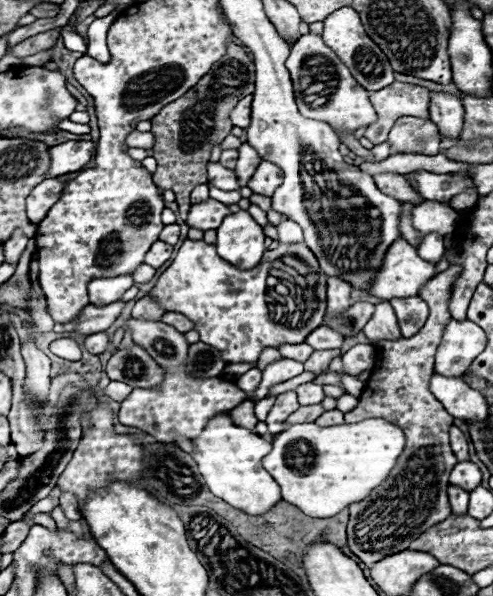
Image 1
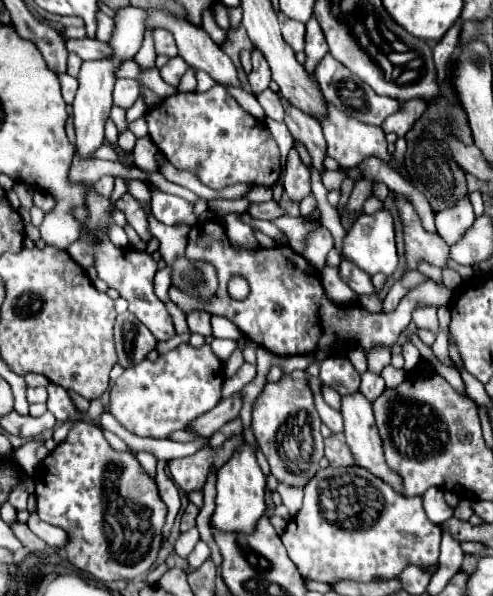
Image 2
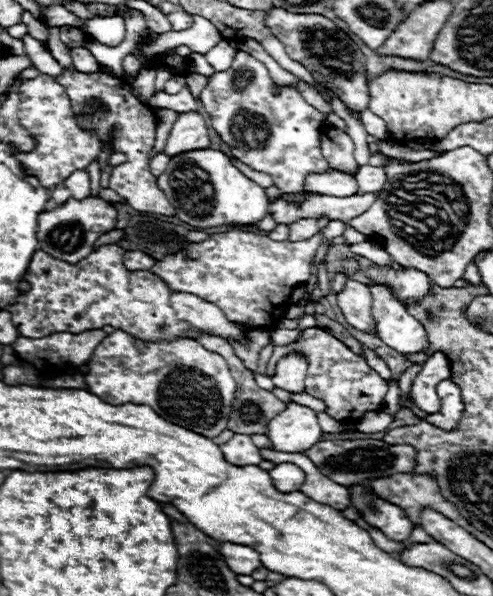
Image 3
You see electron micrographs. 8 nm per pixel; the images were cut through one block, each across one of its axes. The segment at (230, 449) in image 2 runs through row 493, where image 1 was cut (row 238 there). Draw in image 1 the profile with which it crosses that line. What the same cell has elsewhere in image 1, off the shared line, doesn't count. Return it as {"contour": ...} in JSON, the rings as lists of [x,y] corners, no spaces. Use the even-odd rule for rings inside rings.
{"contour":[[[186,238],[182,242],[182,246],[180,246],[180,250],[178,250],[178,254],[174,258],[174,262],[160,274],[156,286],[148,292],[148,296],[152,296],[152,300],[158,306],[162,306],[166,312],[178,312],[178,314],[184,314],[186,318],[190,318],[196,324],[196,332],[200,334],[200,340],[206,342],[206,344],[210,344],[210,346],[214,346],[214,348],[218,348],[222,352],[222,358],[226,362],[256,362],[258,356],[260,356],[260,352],[262,352],[262,348],[268,348],[268,346],[270,348],[278,348],[284,342],[288,342],[288,344],[300,344],[300,342],[304,342],[304,338],[308,336],[308,332],[312,332],[314,328],[318,328],[322,324],[322,316],[326,312],[326,280],[328,280],[328,276],[324,272],[320,272],[316,256],[302,242],[298,242],[298,244],[282,244],[280,242],[278,248],[264,252],[264,258],[260,260],[260,264],[256,268],[252,268],[252,270],[240,270],[240,268],[232,266],[230,262],[222,260],[218,256],[214,244],[206,244],[204,240],[190,240],[190,238]]]}

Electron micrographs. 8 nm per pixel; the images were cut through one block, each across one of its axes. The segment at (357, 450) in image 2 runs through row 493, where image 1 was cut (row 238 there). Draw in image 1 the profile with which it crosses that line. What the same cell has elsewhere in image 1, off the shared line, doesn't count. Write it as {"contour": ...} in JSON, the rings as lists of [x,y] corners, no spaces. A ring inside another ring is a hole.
{"contour":[[[398,238],[384,254],[368,294],[380,300],[418,296],[420,284],[426,284],[432,276],[436,276],[434,266],[436,264],[422,260],[416,248],[406,244],[404,238]]]}

